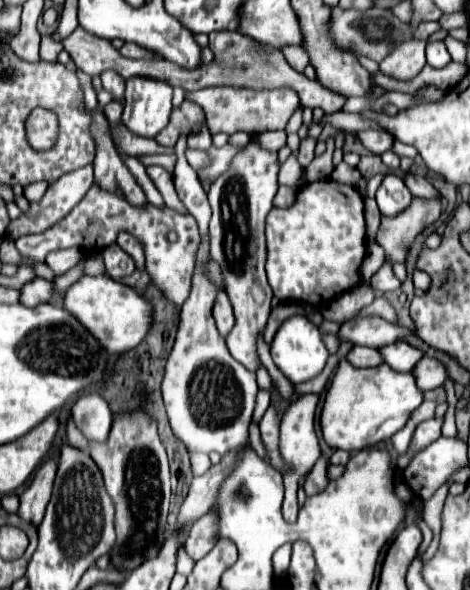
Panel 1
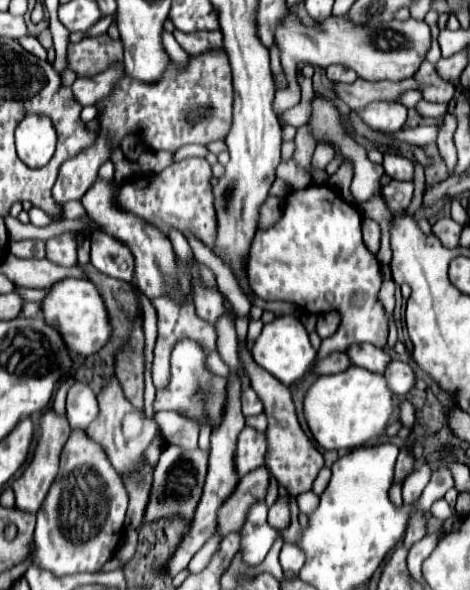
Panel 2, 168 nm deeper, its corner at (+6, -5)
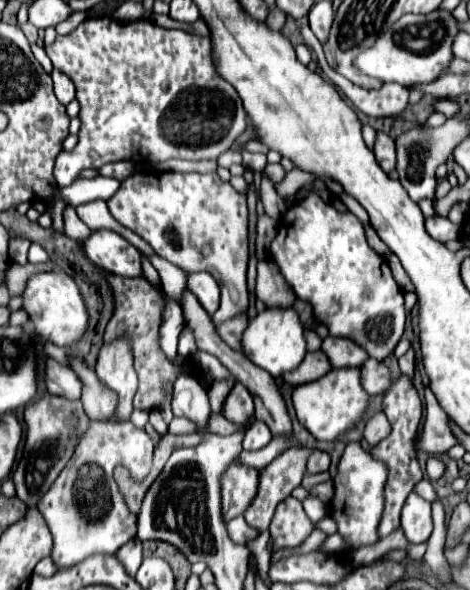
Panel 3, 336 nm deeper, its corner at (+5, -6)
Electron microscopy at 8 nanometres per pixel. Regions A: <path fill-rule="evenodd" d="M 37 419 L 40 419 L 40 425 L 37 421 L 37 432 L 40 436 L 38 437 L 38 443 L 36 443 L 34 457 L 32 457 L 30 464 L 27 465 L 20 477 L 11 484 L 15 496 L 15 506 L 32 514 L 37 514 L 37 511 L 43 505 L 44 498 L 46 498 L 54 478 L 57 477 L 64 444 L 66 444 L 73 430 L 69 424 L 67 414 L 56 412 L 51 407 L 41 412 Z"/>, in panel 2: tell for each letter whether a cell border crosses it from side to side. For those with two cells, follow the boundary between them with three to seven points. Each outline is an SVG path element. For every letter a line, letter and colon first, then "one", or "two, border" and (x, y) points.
A: one

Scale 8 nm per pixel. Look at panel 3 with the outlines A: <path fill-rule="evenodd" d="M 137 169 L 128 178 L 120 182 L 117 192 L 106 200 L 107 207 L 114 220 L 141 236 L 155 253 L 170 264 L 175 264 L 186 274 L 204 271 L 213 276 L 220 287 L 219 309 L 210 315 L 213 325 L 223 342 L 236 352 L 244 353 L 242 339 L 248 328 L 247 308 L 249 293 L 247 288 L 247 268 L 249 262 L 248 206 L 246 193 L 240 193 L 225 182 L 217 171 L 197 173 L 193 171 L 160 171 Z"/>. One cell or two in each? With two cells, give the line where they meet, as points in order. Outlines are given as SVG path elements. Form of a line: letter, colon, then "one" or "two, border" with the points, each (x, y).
A: two, border (245, 313), (222, 322), (216, 327)

